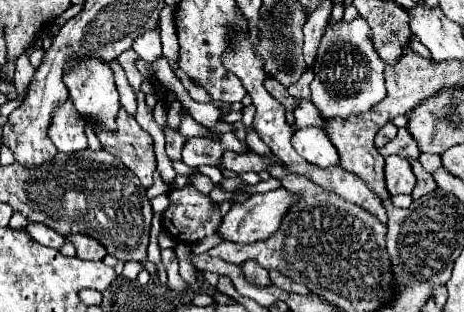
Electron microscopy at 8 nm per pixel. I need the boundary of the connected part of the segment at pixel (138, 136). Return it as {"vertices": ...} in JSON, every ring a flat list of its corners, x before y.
{"vertices":[[119,109,119,113,117,113,117,131,111,133,113,141,109,141,109,133,107,131,97,131,97,137,99,137,99,141,101,141,105,151,111,151,115,157,119,157,141,179,141,185,145,189,153,185,153,173,157,169,157,161,155,161,155,153,153,153,153,139,149,137,147,131,143,131,139,127,135,117,127,115,123,109]]}

